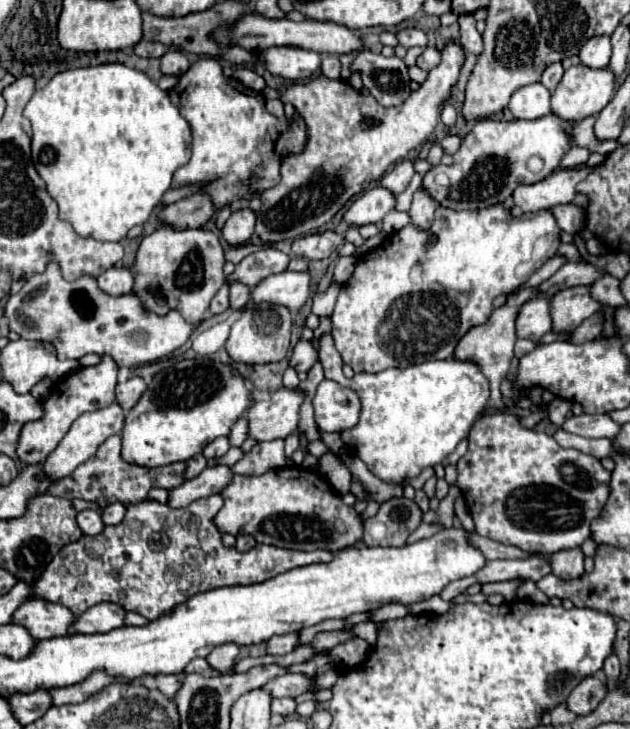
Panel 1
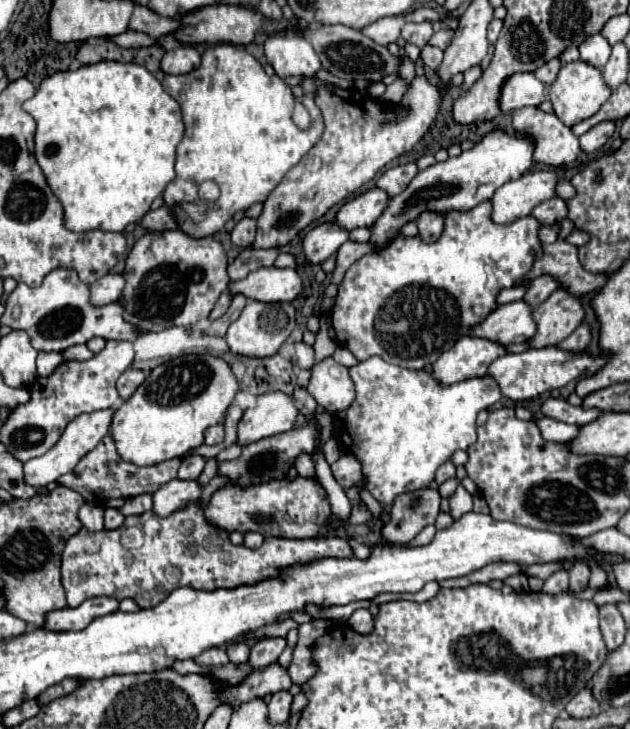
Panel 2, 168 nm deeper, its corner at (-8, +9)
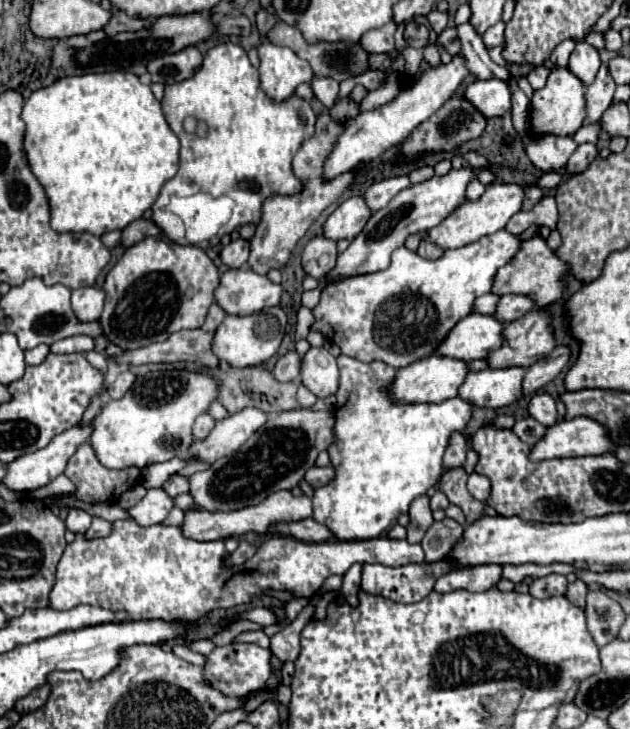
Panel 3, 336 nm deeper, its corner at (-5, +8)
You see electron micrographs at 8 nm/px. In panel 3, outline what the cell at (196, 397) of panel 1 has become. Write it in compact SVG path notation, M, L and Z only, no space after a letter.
M153 371L145 377L137 377L121 399L105 403L91 421L91 447L107 469L143 469L151 463L183 457L193 443L193 421L217 399L217 391L213 377L193 371Z

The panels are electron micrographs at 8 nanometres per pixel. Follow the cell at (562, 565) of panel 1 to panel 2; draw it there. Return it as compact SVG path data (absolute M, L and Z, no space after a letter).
M584 560L572 562L572 566L568 568L568 574L570 574L570 590L578 592L578 590L586 588L586 582L588 582L588 576L590 576L590 568L588 568L588 564Z

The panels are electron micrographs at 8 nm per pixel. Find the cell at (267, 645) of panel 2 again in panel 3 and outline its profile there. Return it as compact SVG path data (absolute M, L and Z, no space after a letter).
M229 643L223 647L215 647L205 657L203 677L209 687L221 691L227 697L247 697L251 693L261 691L267 679L271 677L269 657L271 657L269 649L261 649L259 645L251 645L251 643Z

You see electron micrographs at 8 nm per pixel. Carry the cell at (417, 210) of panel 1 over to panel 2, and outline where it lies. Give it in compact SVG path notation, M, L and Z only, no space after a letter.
M426 210L418 216L416 220L418 228L420 228L420 238L426 242L434 242L438 240L438 236L442 234L442 226L444 226L444 214L442 212L432 212Z

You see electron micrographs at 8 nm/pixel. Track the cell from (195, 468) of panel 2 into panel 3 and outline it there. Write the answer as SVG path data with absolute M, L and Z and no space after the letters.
M171 475L171 477L163 483L163 489L167 489L167 493L171 493L171 497L177 497L177 495L189 491L189 481L187 481L185 477Z

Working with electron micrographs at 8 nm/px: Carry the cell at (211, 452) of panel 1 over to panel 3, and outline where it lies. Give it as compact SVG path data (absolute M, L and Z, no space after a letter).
M201 413L193 425L193 439L205 439L209 435L209 431L213 429L215 425L215 419L209 415L209 413Z

